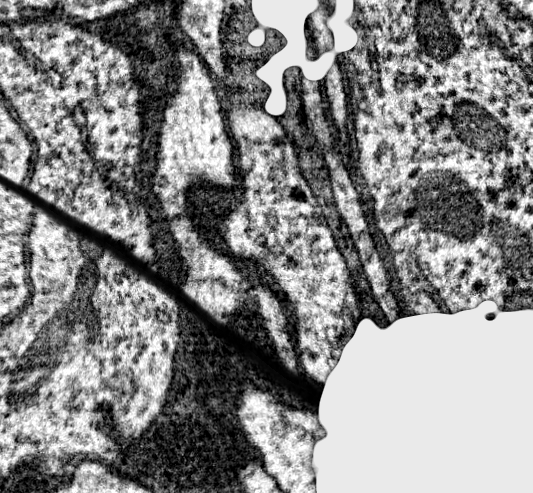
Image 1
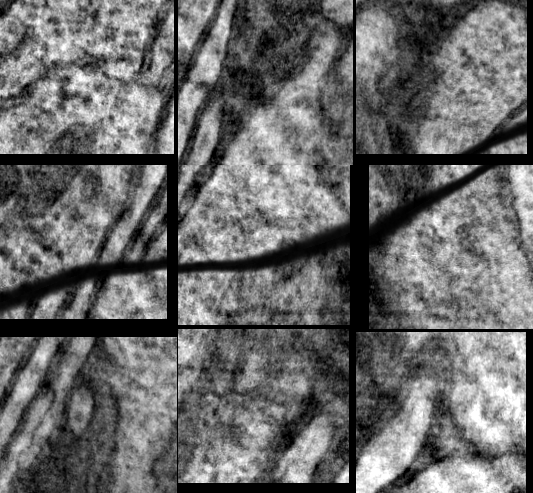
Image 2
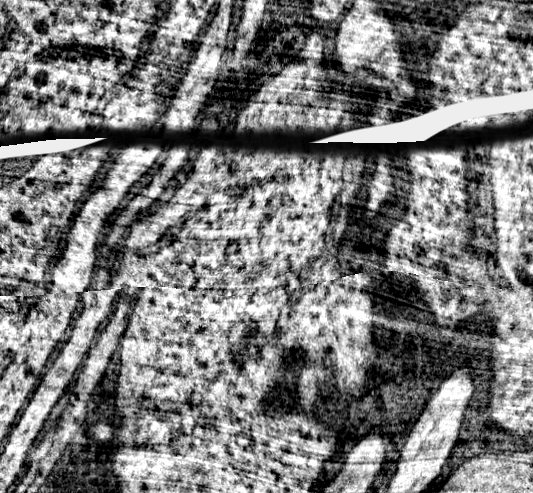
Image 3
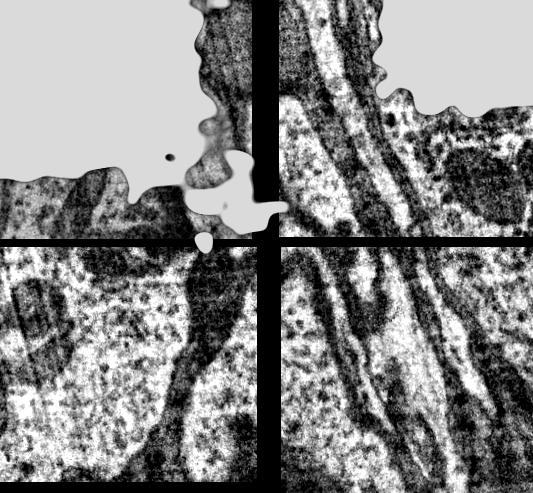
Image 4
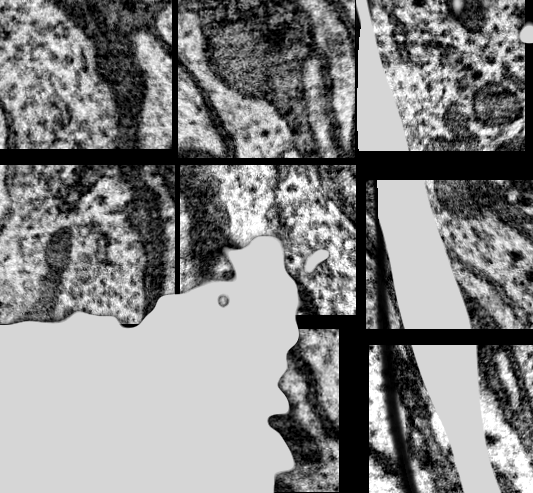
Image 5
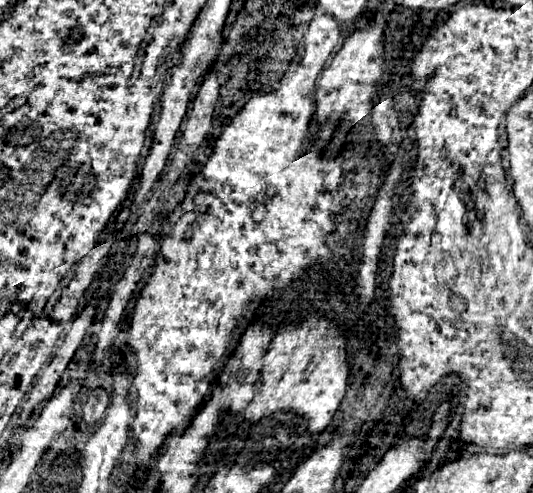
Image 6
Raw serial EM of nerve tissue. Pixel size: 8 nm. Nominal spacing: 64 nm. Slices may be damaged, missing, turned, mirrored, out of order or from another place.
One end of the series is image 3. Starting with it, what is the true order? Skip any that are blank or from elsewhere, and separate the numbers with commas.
3, 2, 6, 5, 1, 4

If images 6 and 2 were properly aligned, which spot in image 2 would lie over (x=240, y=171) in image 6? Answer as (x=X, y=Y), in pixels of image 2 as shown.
(x=246, y=184)

